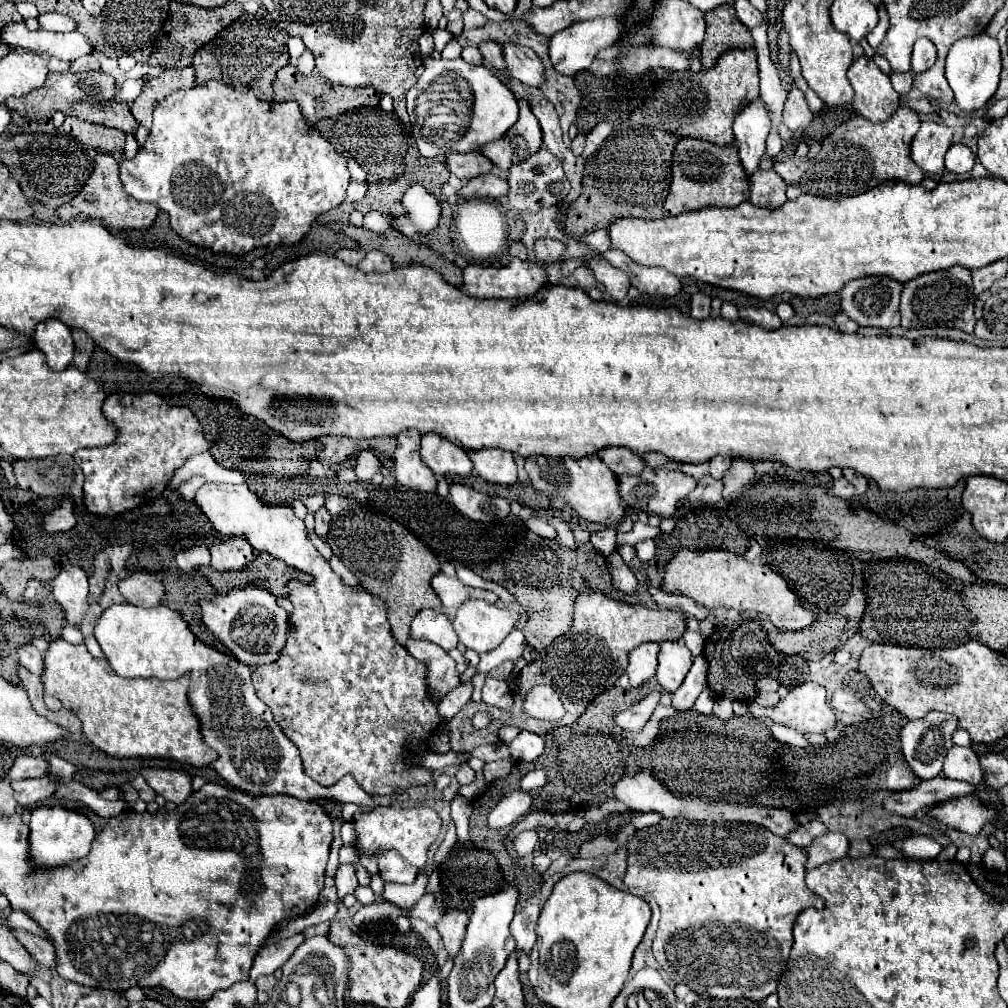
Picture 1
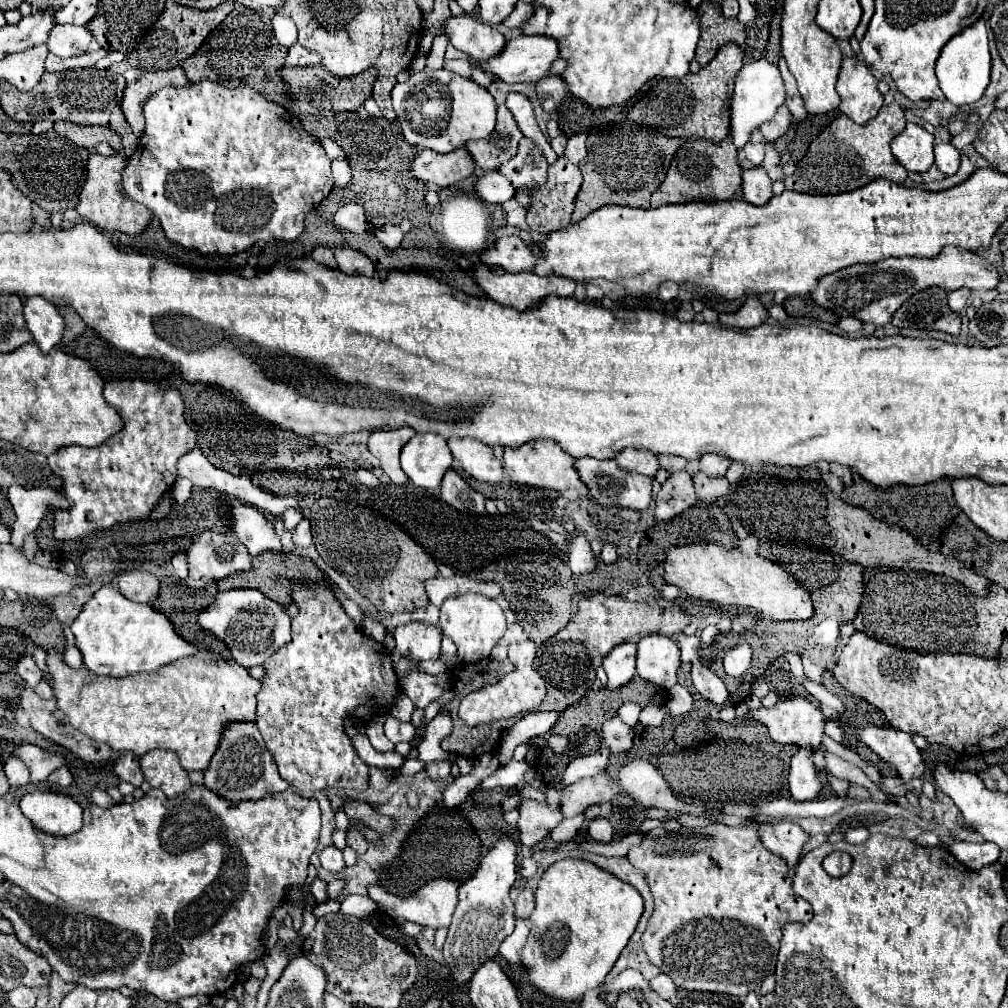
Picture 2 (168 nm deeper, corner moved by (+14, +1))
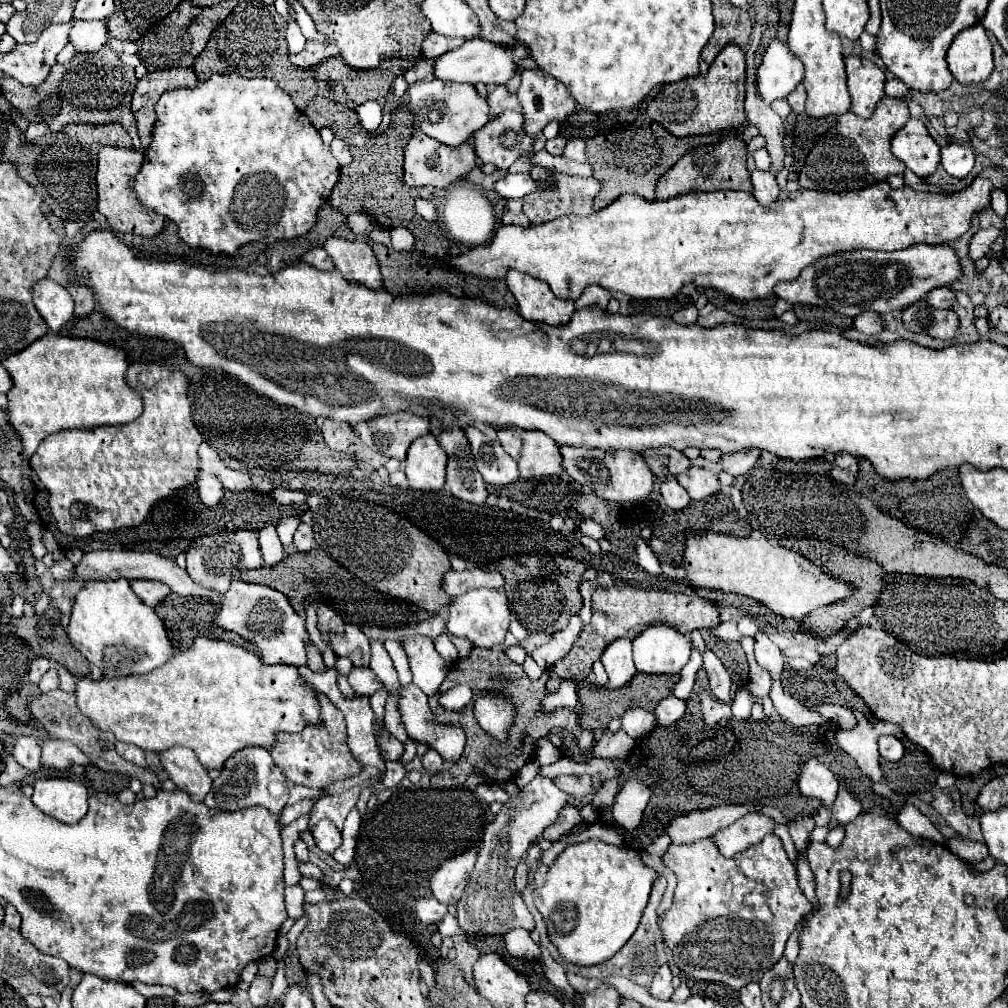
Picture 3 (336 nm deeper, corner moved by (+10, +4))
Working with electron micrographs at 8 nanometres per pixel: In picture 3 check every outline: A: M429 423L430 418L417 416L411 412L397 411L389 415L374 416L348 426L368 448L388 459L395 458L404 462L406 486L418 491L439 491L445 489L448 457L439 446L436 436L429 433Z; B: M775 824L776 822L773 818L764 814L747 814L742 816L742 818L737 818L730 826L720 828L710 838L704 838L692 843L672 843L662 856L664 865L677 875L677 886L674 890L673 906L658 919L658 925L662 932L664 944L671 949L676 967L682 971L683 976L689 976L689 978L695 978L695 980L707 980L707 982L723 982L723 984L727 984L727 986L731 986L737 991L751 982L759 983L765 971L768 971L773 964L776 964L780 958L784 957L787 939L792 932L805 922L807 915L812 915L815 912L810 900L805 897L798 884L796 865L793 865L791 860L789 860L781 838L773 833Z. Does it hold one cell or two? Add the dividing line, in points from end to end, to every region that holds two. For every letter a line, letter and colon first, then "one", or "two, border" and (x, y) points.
A: two, border (428, 433), (420, 435), (410, 444), (403, 461)
B: two, border (773, 834), (765, 835), (756, 843), (730, 857), (723, 855), (711, 841), (711, 838)

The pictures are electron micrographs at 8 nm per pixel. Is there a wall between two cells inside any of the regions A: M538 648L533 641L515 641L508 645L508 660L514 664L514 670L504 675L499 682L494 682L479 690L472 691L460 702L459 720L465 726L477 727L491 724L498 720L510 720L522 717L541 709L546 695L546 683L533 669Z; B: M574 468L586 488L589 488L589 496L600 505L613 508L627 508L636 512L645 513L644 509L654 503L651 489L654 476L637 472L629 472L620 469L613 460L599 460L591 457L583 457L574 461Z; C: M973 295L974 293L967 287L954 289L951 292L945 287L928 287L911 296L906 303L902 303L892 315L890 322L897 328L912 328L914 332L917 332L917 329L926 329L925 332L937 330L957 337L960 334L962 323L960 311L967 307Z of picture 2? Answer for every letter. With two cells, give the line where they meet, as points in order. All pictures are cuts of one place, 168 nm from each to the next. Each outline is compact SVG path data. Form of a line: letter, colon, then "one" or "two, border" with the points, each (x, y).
A: one
B: one
C: two, border (949, 291), (945, 299), (948, 305), (959, 313)

